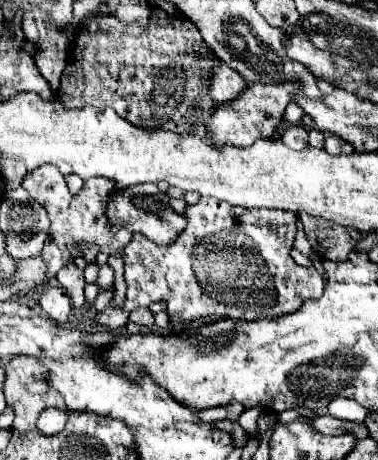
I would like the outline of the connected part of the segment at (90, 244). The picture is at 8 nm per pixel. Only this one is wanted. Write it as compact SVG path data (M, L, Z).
M47 165L45 180L41 180L41 166L35 168L25 180L23 180L23 188L29 192L31 198L35 198L49 214L51 226L47 232L47 240L45 246L41 250L41 258L47 264L47 280L51 280L67 262L69 262L69 254L73 248L77 248L83 256L87 256L87 252L105 252L107 256L111 254L121 254L123 256L123 248L133 240L133 234L127 230L117 230L115 234L109 230L109 222L107 222L107 202L109 202L109 194L119 190L121 186L109 178L89 178L84 181L84 187L77 196L69 194L69 188L64 176L57 167Z

